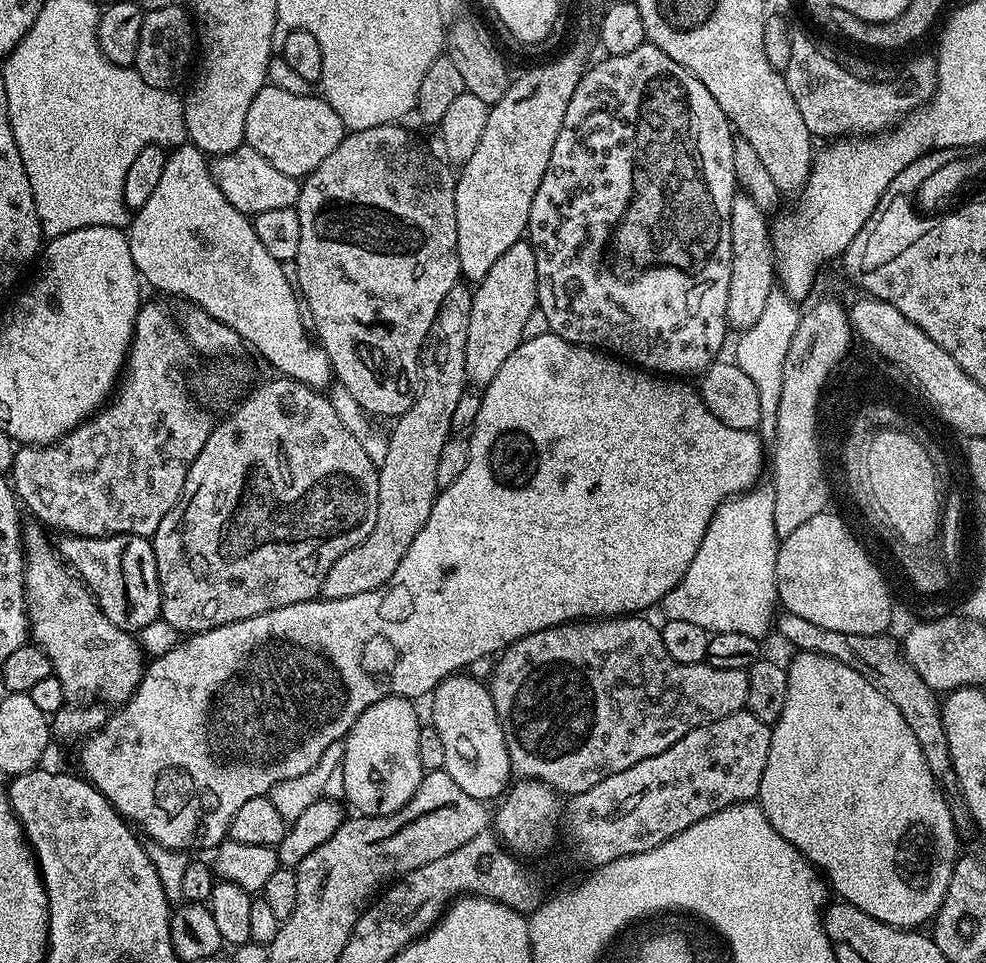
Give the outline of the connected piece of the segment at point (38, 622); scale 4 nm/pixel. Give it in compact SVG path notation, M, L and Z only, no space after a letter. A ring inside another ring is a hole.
M25 523L22 528L24 545L24 596L28 599L28 627L30 636L39 644L52 663L52 675L62 682L65 697L101 696L112 706L125 703L136 692L146 669L146 653L133 633L124 632L98 606L92 591L81 582L80 577L65 564L59 551L48 541L49 533L39 523Z

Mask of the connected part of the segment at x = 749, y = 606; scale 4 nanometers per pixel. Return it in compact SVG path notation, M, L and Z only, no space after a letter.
M760 482L757 483L755 486L748 489L747 492L731 497L726 501L726 503L721 504L720 509L716 511L714 514L714 518L710 518L710 526L706 526L706 535L702 537L702 546L698 546L698 554L694 554L694 562L690 562L690 570L686 570L686 574L682 574L682 578L678 582L678 586L674 590L670 590L670 594L666 594L662 601L662 609L664 608L664 616L667 617L669 620L681 620L682 622L695 622L698 626L702 626L706 629L709 634L715 634L718 632L725 632L726 634L750 634L750 638L754 638L755 640L760 640L764 638L764 635L767 634L768 628L769 632L770 629L773 627L774 624L774 617L777 615L778 612L778 597L776 595L776 561L775 559L770 558L770 548L768 552L768 532L770 536L770 529L772 528L772 523L774 522L774 490L772 489L771 483L768 482Z

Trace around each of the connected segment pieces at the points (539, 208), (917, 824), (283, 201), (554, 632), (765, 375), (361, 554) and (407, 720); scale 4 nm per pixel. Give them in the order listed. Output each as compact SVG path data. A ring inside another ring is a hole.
M644 43L638 46L638 50L633 50L630 54L618 54L617 56L604 56L596 65L584 73L584 77L578 82L574 90L574 98L570 98L570 106L566 106L566 118L562 118L562 130L558 130L558 139L554 141L554 151L550 154L550 166L546 166L546 174L542 174L542 182L538 186L538 194L534 194L534 206L530 206L530 218L528 219L528 231L526 239L532 243L534 258L538 262L538 298L536 303L542 314L546 314L549 322L549 331L556 336L561 336L566 342L571 344L582 344L591 346L597 350L603 350L633 366L640 367L645 371L667 376L687 376L686 374L700 374L717 359L716 356L724 348L724 339L730 333L730 325L726 318L726 298L730 294L730 202L736 197L738 185L734 172L734 129L728 123L728 115L714 102L714 94L690 74L670 54L662 54L658 46Z
M797 651L792 661L787 661L788 689L786 690L786 706L782 706L782 714L776 724L771 725L770 754L766 758L766 770L762 770L762 786L758 803L763 808L770 826L782 834L788 842L819 870L825 881L837 892L839 899L845 904L858 906L870 918L878 922L886 922L895 928L919 929L936 919L940 907L944 905L946 890L950 886L952 871L958 859L956 852L956 835L958 829L949 797L926 766L926 758L922 758L922 746L918 746L918 738L914 738L914 730L906 726L906 718L898 711L898 706L882 690L878 690L858 670L850 666L842 666L834 658L826 658L822 654Z
M242 146L225 156L215 157L210 167L218 190L226 194L226 202L230 202L230 206L252 218L266 210L293 207L300 194L301 181L297 177L282 174L282 170L270 166L270 162L266 162L266 158L258 154L258 150L247 146Z
M625 614L601 622L558 624L509 644L499 653L490 691L517 777L541 780L561 794L577 796L590 790L590 786L598 786L602 778L618 774L618 770L630 770L642 758L654 758L654 754L670 750L690 730L745 711L745 669L722 670L706 662L674 662L662 642L659 627L644 618Z
M773 290L770 298L766 298L766 307L754 326L743 329L739 333L740 341L736 344L734 363L740 367L742 374L754 382L758 389L758 402L762 402L759 435L765 441L772 442L776 438L776 415L778 414L778 398L782 398L782 378L786 366L786 352L790 350L790 342L794 339L794 330L798 330L802 312L797 301L783 290Z
M458 282L442 298L442 306L430 326L424 346L420 350L420 379L416 400L406 414L395 417L392 433L388 436L388 449L384 461L378 464L378 522L374 530L354 550L346 550L320 587L320 596L326 600L350 598L354 594L366 594L382 586L398 570L398 562L406 558L406 550L426 518L430 518L432 503L438 489L438 454L446 446L452 432L451 423L458 400L469 387L466 374L466 330L470 326L470 306L473 289L467 283Z
M387 696L374 702L344 737L344 800L365 816L389 816L406 806L424 777L422 762L418 762L418 730L422 720L416 717L416 708L406 696Z

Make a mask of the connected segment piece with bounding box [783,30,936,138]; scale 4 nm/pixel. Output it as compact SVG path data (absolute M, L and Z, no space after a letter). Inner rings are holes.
M793 31L790 42L790 66L786 66L784 81L790 90L790 98L794 98L794 106L798 106L798 114L802 114L802 122L806 122L806 130L810 130L813 137L847 138L853 134L875 134L885 131L904 119L910 112L915 112L932 99L936 92L936 57L916 56L908 65L901 67L892 80L876 83L873 80L863 80L855 77L844 68L843 63L824 53L806 33Z

